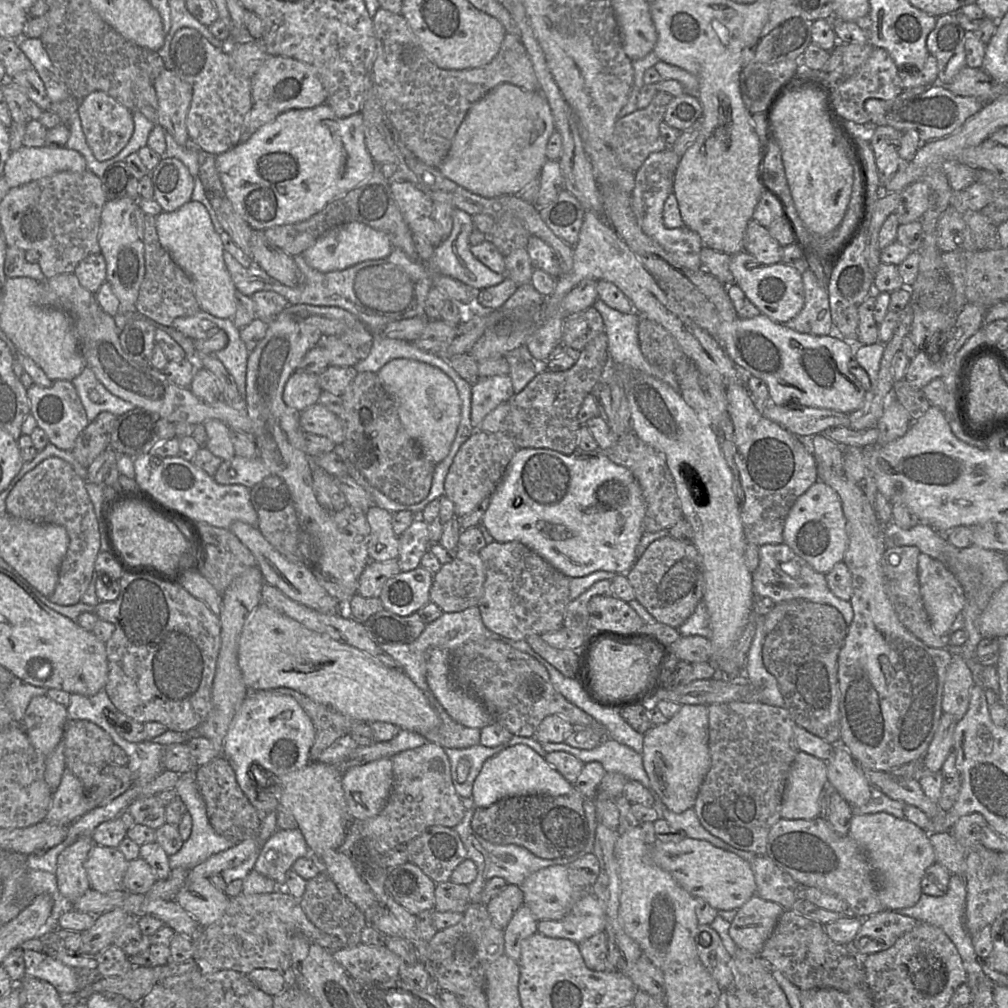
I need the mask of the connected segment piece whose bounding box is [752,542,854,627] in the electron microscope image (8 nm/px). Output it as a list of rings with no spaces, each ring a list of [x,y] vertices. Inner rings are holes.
[[[767,544],[759,548],[760,562],[752,574],[752,588],[754,597],[768,597],[779,603],[791,600],[808,600],[821,604],[828,604],[836,608],[844,617],[848,627],[853,621],[854,611],[850,601],[835,596],[829,589],[825,574],[817,572],[803,558],[798,556],[787,544]],[[792,561],[798,566],[799,574],[792,576],[781,567],[784,563]]]

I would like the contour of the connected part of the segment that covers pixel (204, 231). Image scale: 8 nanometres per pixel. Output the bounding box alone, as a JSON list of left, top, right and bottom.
[155,200,236,319]

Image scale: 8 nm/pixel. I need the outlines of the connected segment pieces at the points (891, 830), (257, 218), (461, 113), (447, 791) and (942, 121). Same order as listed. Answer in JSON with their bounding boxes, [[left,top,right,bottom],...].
[[848,812,936,911],[215,104,375,231],[371,7,540,166],[360,742,466,853],[864,83,985,144]]

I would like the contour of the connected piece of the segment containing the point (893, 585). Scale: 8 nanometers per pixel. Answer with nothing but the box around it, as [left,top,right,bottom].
[883,546,950,648]

